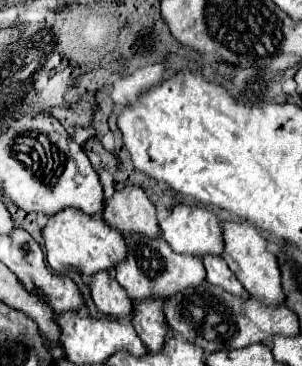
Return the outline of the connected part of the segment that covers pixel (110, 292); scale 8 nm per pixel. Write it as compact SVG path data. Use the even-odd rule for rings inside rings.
M98 272L90 276L90 294L100 312L106 316L124 320L132 316L132 300L128 298L126 290L118 286L116 278L110 272Z

